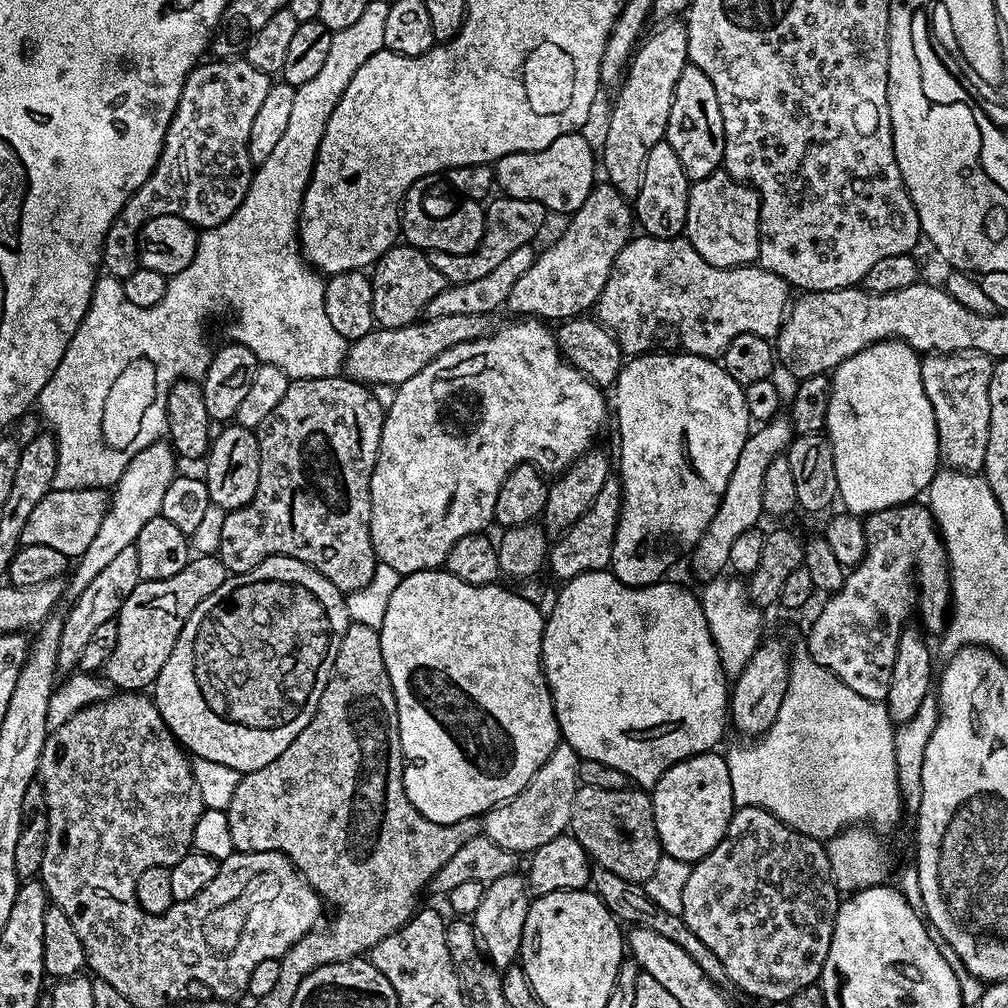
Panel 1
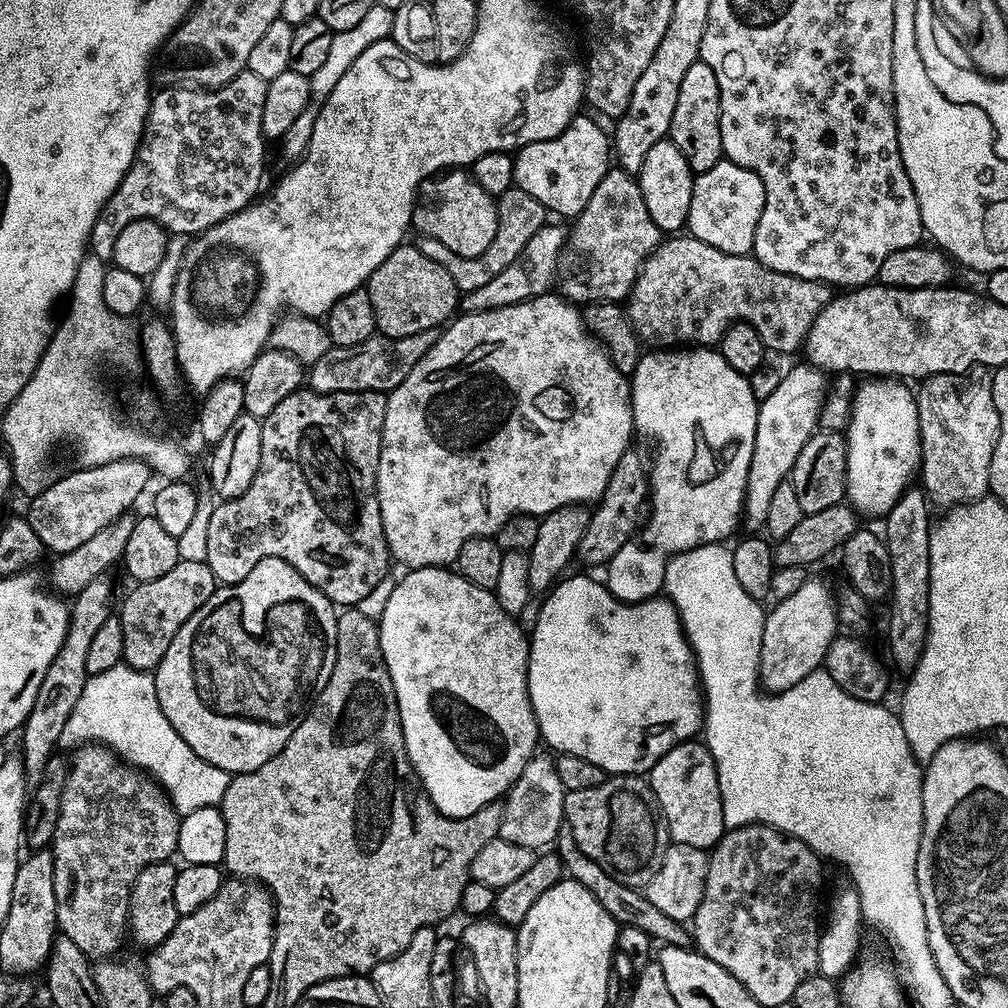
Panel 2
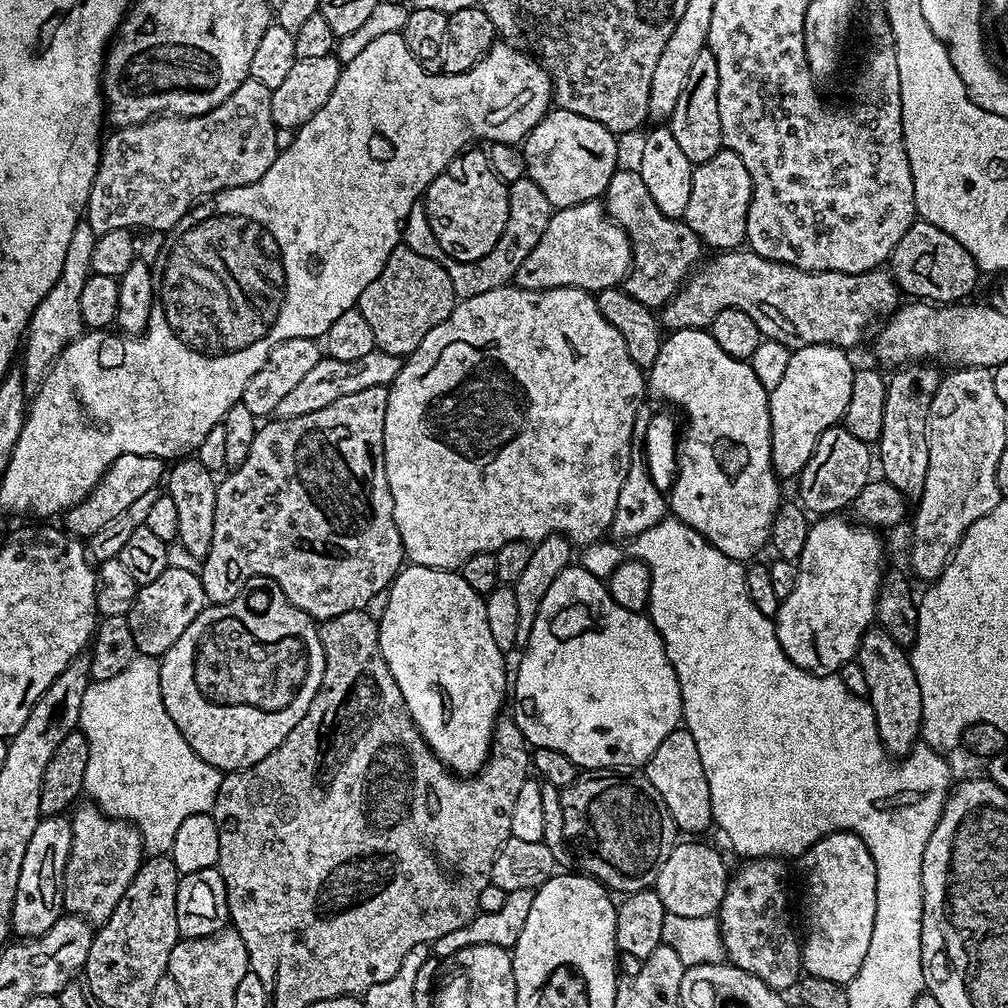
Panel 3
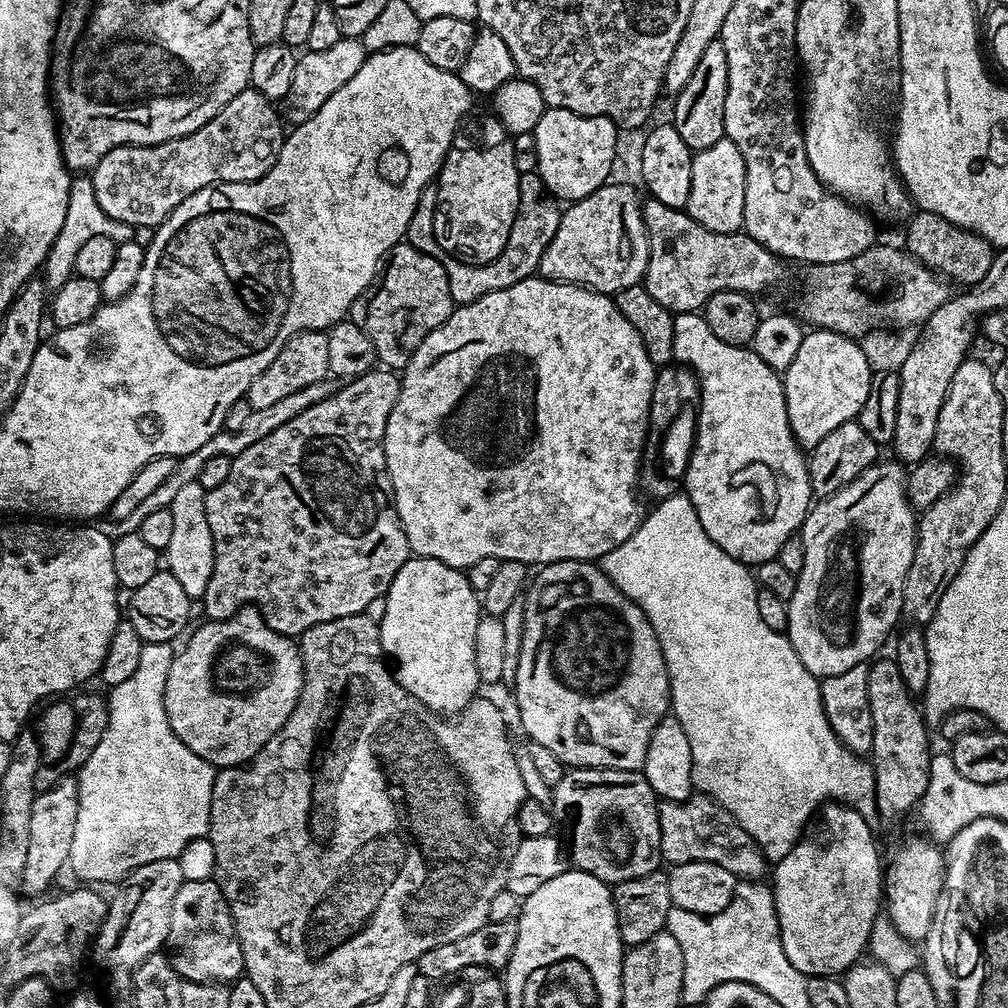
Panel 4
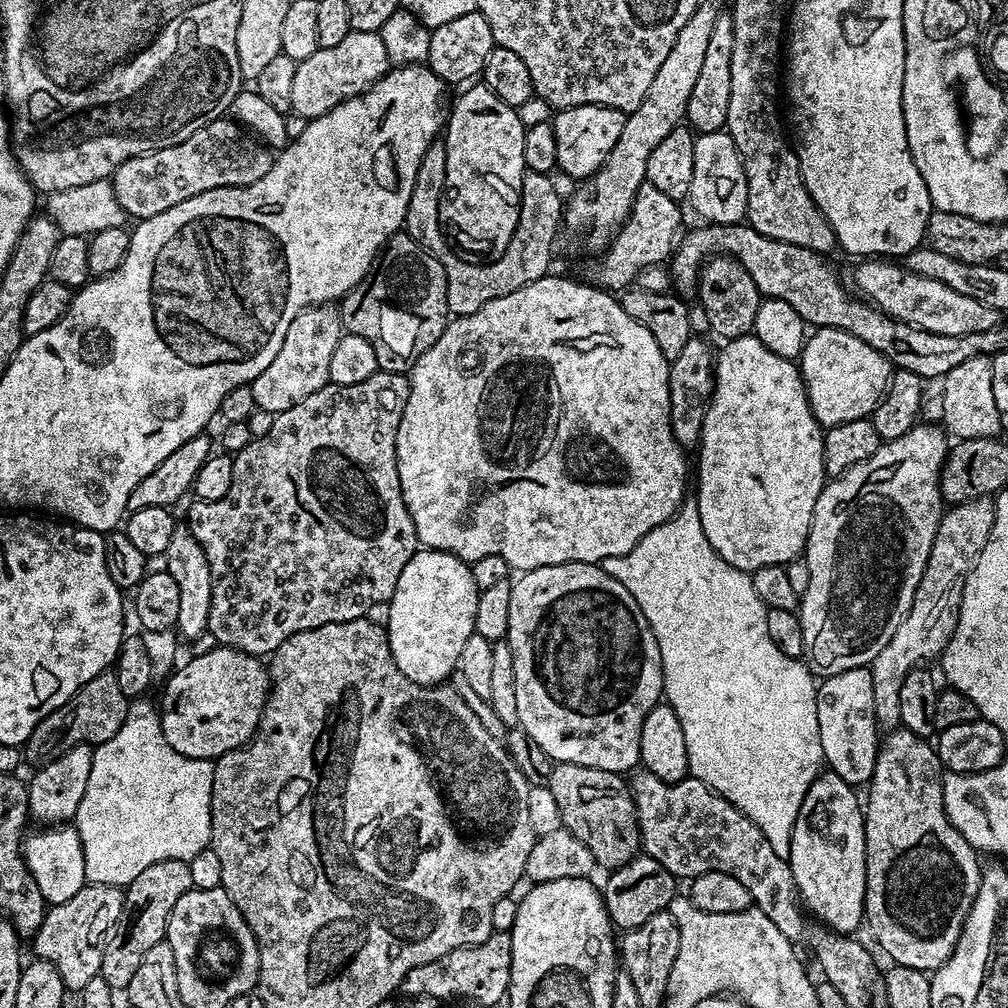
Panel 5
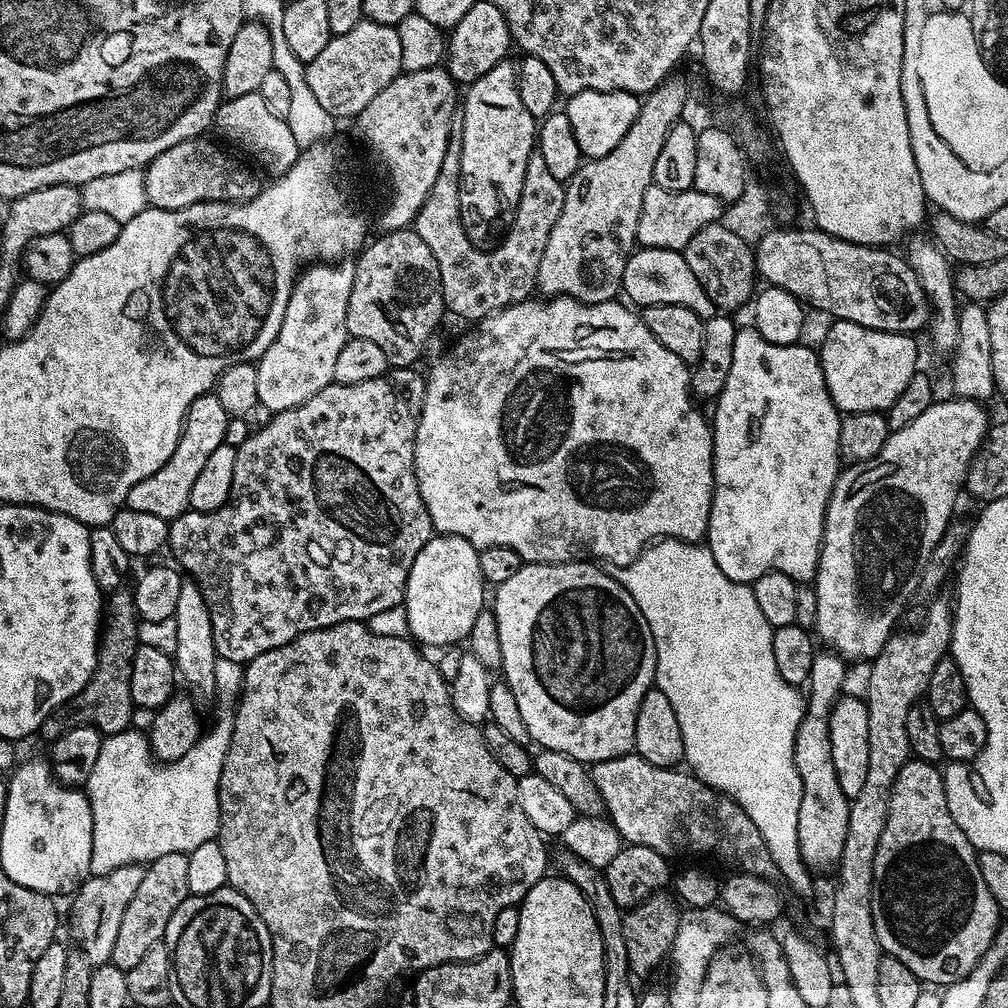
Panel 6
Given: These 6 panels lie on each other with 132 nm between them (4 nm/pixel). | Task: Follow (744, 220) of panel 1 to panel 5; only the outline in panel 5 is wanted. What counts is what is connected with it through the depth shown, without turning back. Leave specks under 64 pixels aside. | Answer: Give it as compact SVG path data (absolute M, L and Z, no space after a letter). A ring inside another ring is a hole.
M721 130L718 132L702 132L696 136L694 142L694 178L690 178L690 190L686 197L687 203L692 203L692 208L701 216L701 221L709 224L739 224L747 217L748 214L748 187L746 186L746 170L744 169L744 163L742 158L738 154L738 146L734 146L734 138L730 138L730 134L727 130Z

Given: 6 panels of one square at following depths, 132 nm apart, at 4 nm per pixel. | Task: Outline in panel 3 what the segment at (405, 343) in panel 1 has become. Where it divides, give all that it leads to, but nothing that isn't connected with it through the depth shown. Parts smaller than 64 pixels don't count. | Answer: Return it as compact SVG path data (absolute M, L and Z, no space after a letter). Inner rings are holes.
M379 350L365 354L362 358L354 358L350 362L321 358L318 366L311 368L285 394L282 402L278 402L275 415L282 420L296 418L298 414L310 414L310 410L322 410L322 406L330 406L330 402L338 402L338 398L346 398L346 394L358 394L358 390L370 390L370 386L388 388L400 372L401 363L401 357Z

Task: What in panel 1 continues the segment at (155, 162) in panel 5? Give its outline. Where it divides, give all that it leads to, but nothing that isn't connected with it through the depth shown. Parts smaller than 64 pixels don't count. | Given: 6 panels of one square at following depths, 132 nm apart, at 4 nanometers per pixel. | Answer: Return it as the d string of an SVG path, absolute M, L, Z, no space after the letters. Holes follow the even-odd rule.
M212 58L212 61L201 62L193 68L190 75L186 78L186 82L182 86L182 94L180 101L176 107L174 118L170 122L170 126L166 130L166 138L164 145L160 151L158 162L154 166L154 170L150 174L150 178L146 178L146 182L142 182L142 186L135 192L126 203L122 206L122 210L114 218L114 222L110 222L110 230L106 230L106 238L104 239L104 249L100 255L102 268L109 276L115 276L117 280L124 281L130 274L134 274L134 270L140 267L140 232L146 226L146 222L150 222L150 218L158 218L166 214L174 214L178 218L182 218L186 222L196 225L197 229L213 228L228 220L230 214L234 214L234 210L238 210L238 206L242 202L242 198L246 198L248 187L252 181L254 165L250 158L250 126L254 122L254 117L258 114L258 109L262 107L262 102L266 99L266 94L270 90L273 81L270 79L269 73L258 70L258 66L250 66L250 62L246 58Z

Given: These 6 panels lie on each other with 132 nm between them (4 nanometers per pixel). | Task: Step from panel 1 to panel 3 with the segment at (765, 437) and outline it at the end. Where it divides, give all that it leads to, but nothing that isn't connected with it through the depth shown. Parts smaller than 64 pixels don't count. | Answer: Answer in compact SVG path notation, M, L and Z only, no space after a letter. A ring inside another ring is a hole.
M815 344L795 349L778 386L770 389L770 458L777 477L799 477L806 462L810 462L810 454L814 454L814 446L818 446L818 438L843 421L846 406L850 402L850 386L854 386L854 363L848 356L851 355L845 349L835 348L833 344Z

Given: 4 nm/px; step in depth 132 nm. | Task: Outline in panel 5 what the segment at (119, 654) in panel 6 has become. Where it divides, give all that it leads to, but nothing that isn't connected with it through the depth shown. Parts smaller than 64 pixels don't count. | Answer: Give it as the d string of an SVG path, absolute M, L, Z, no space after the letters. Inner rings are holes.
M109 670L90 678L82 687L74 693L61 708L46 714L38 726L34 726L34 734L22 745L22 756L32 766L49 764L54 762L66 750L74 750L79 744L91 744L93 746L102 742L110 742L114 734L122 726L122 722L128 713L130 697L122 694L118 687L118 678L115 671Z

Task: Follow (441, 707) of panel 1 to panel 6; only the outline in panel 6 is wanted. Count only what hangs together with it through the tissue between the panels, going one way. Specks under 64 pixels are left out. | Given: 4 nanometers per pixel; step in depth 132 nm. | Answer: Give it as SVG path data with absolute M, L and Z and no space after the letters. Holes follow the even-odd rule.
M433 535L418 550L414 566L410 566L408 581L404 587L404 609L408 619L407 635L417 645L429 644L432 648L444 648L447 644L467 641L474 618L485 611L486 585L482 578L482 566L478 566L479 551L466 538Z

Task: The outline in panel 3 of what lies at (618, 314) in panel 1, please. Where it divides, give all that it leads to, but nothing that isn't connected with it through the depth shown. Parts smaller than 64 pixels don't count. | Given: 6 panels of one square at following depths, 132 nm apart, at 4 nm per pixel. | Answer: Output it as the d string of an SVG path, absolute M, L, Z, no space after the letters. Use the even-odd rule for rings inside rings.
M724 250L713 256L716 256L713 260L705 259L684 281L676 295L659 309L658 319L665 329L674 332L704 330L712 325L718 314L722 314L722 310L737 308L746 310L746 314L758 322L761 337L782 342L793 350L815 344L833 344L835 348L852 350L863 338L864 331L876 319L879 321L891 316L902 300L891 271L883 267L872 268L862 274L803 272L801 268L762 258L751 250Z

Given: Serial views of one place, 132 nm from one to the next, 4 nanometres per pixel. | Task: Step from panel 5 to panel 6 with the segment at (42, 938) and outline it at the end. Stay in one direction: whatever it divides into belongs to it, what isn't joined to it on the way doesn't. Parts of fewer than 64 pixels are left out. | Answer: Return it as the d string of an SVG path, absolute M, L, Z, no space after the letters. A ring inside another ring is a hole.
M127 864L110 870L110 874L89 875L75 893L72 904L72 932L76 935L79 951L83 952L93 965L107 964L112 959L114 941L118 938L118 926L122 926L122 914L130 906L130 898L138 891L144 877L145 865Z

